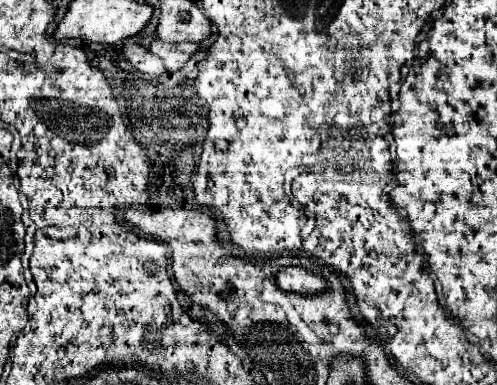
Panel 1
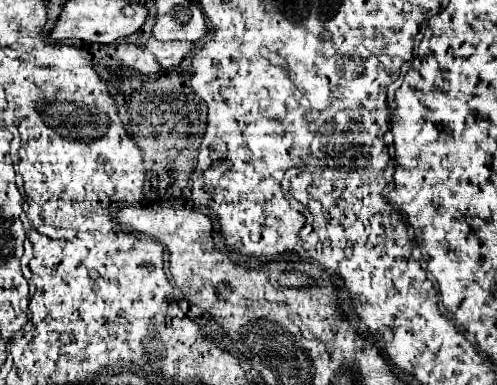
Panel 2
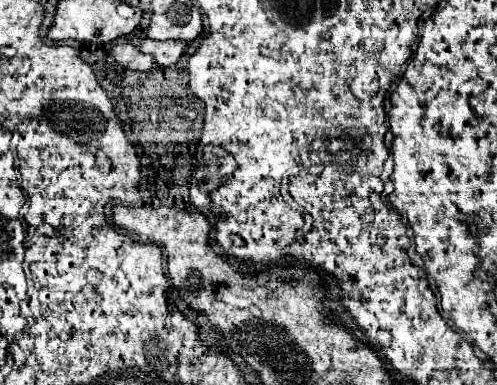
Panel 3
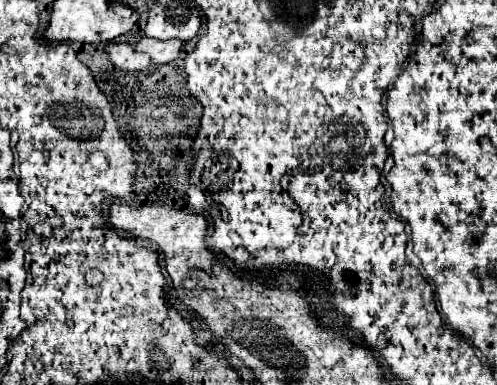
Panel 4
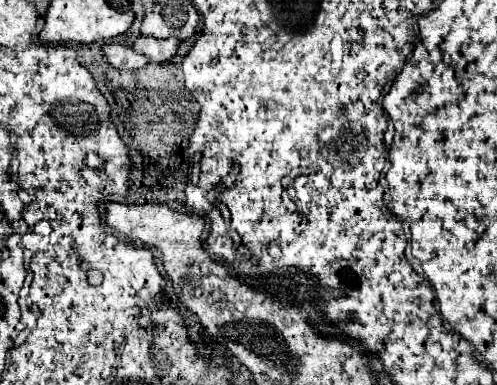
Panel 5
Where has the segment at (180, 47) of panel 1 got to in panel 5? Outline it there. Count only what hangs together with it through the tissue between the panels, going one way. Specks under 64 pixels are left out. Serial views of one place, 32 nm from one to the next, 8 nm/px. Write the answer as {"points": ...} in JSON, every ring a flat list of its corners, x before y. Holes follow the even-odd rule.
{"points":[[138,36,136,42,132,44,132,48,144,56,150,58,150,62,166,62,170,60,176,50,178,50,178,42,180,40,156,40,156,38,148,38,148,36]]}

